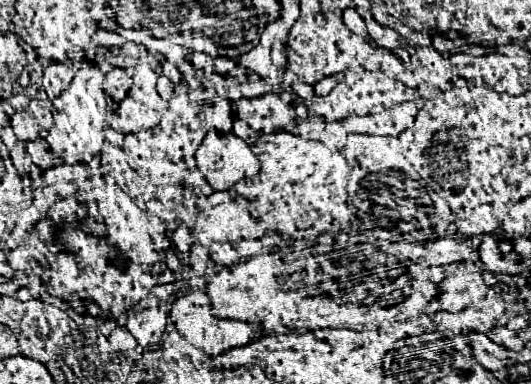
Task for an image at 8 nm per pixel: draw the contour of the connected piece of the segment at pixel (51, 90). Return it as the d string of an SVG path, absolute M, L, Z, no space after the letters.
M51 62L45 68L45 74L43 74L43 90L49 96L59 96L71 84L73 74L75 72L67 64L63 64L63 62Z

